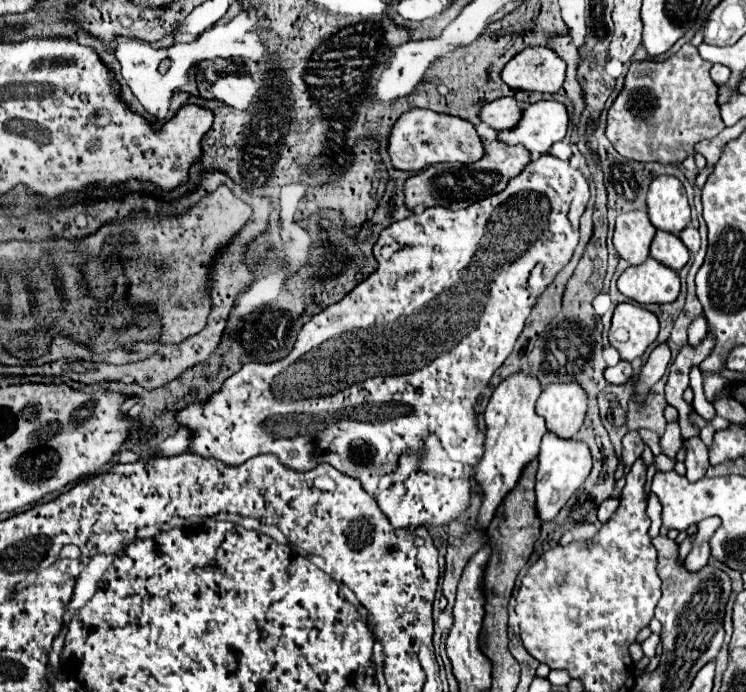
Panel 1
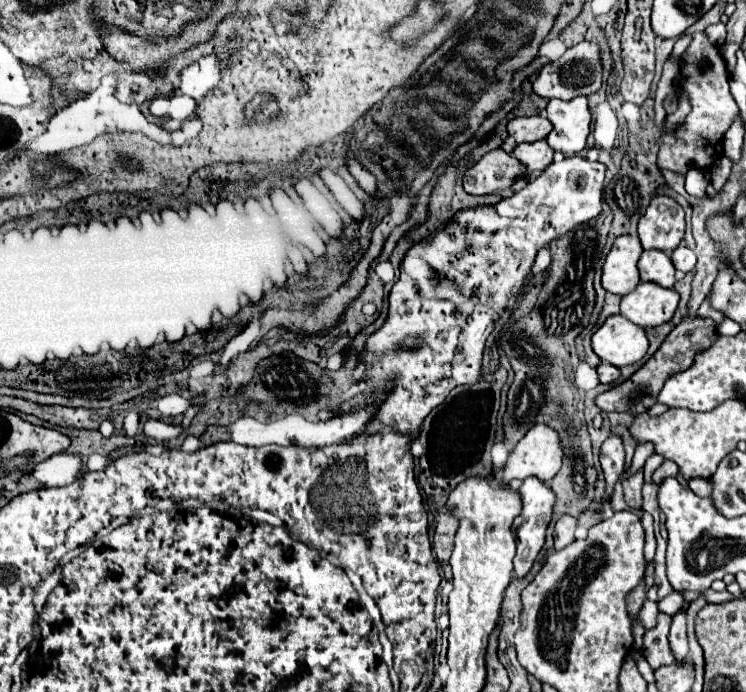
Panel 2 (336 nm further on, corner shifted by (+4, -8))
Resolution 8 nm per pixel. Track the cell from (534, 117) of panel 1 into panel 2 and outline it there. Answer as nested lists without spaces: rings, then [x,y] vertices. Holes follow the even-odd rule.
[[[579,96],[573,98],[571,102],[549,100],[547,118],[553,124],[547,142],[555,152],[577,154],[585,148],[591,122],[587,98]]]

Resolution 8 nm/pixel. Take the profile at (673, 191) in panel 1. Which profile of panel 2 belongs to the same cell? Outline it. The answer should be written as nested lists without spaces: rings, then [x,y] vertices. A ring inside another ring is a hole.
[[[657,196],[655,200],[651,200],[651,204],[647,206],[647,212],[643,214],[643,218],[639,220],[639,238],[645,250],[663,250],[663,252],[673,252],[679,242],[683,240],[685,234],[685,212],[683,208],[669,196]]]

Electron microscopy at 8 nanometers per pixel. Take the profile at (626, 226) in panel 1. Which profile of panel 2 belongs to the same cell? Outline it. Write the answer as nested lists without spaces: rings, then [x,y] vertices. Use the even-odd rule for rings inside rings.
[[[625,234],[613,242],[613,248],[603,264],[603,276],[601,276],[601,284],[607,292],[625,296],[627,292],[635,290],[635,286],[639,284],[637,260],[641,252],[643,246],[639,242],[639,236]]]

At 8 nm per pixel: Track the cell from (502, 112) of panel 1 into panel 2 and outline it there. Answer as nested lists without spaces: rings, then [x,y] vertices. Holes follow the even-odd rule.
[[[521,116],[513,118],[507,124],[507,132],[515,138],[515,142],[535,142],[547,138],[551,132],[551,122],[543,116]]]

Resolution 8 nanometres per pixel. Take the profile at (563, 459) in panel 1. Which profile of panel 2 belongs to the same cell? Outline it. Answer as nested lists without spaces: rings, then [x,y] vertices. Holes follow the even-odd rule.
[[[531,476],[529,480],[523,480],[519,492],[521,492],[521,498],[523,498],[523,510],[521,510],[521,514],[515,518],[513,530],[517,532],[515,576],[521,578],[521,576],[525,576],[525,574],[531,570],[531,566],[533,566],[533,562],[535,562],[539,550],[541,550],[543,544],[545,544],[545,532],[547,532],[547,526],[549,526],[549,522],[551,522],[553,508],[555,508],[555,492],[553,492],[545,482],[541,482],[541,480],[535,478],[535,476]]]

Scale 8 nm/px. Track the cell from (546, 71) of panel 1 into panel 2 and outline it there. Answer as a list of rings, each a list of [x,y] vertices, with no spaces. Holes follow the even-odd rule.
[[[581,42],[573,48],[569,48],[559,60],[549,62],[541,68],[539,76],[533,82],[533,92],[537,96],[543,96],[547,100],[551,98],[559,98],[559,100],[573,100],[575,96],[587,96],[599,90],[603,80],[601,74],[601,60],[599,60],[599,46],[591,44],[591,42]]]

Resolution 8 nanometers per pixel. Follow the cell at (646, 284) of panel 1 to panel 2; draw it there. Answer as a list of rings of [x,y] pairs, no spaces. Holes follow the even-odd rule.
[[[641,282],[633,292],[621,298],[621,314],[631,322],[649,328],[669,322],[679,304],[679,294],[673,288]]]

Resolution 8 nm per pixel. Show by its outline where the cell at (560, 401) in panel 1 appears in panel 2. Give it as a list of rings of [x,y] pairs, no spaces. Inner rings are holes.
[[[535,424],[515,446],[505,468],[503,482],[525,480],[537,476],[543,482],[551,482],[563,462],[563,448],[559,434],[547,424]]]

